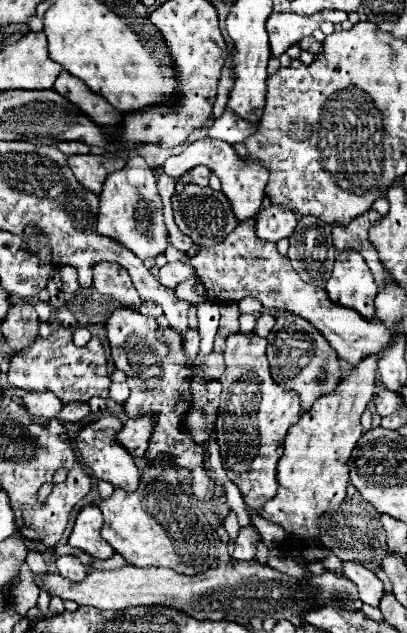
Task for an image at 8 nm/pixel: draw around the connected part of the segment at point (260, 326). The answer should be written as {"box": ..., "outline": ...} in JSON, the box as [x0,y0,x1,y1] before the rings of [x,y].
{"box":[254,314,274,338],"outline":[[[260,314],[260,318],[256,320],[256,326],[254,326],[254,334],[266,338],[272,332],[272,326],[274,326],[274,316],[272,314]]]}

